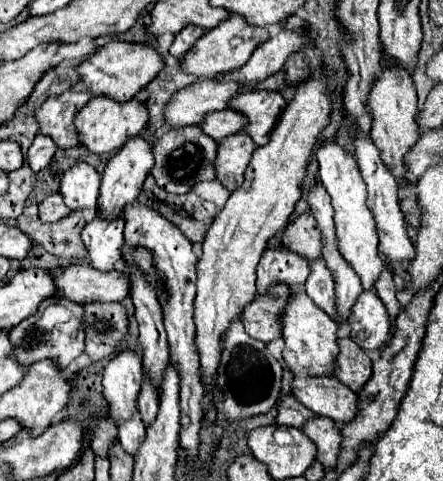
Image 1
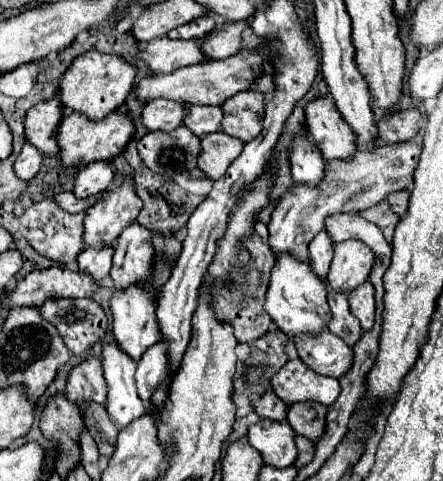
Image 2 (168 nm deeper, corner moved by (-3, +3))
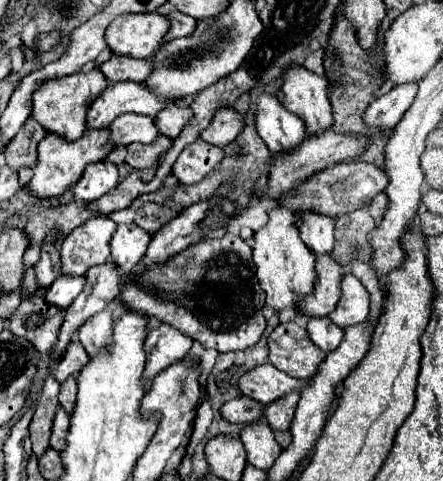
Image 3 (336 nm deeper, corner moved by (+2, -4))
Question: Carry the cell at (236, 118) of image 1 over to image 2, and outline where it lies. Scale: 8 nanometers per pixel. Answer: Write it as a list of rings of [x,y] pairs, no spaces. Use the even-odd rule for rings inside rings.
[[[191,105],[191,109],[187,109],[187,115],[183,119],[183,125],[187,129],[191,129],[197,137],[203,137],[207,133],[219,131],[223,113],[221,107],[201,107],[201,105]]]

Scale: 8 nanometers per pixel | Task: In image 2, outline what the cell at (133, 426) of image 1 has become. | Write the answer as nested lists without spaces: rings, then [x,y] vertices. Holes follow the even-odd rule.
[[[109,341],[101,351],[105,381],[107,381],[107,413],[117,427],[129,425],[139,413],[145,411],[143,401],[135,389],[135,367],[133,361],[117,341]]]

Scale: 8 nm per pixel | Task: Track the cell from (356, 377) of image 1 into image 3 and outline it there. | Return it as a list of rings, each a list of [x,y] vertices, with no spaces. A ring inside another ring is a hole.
[[[296,322],[278,324],[268,336],[268,348],[270,364],[300,380],[310,380],[310,376],[318,374],[318,368],[326,358],[326,352],[320,352],[306,328]]]

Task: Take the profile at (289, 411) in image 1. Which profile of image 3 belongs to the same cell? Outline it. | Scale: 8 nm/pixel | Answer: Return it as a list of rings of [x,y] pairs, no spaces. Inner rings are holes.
[[[240,396],[240,398],[234,398],[230,400],[224,408],[222,408],[222,414],[226,420],[230,422],[240,422],[240,424],[250,424],[250,422],[258,422],[262,418],[262,404],[246,398],[246,396]]]

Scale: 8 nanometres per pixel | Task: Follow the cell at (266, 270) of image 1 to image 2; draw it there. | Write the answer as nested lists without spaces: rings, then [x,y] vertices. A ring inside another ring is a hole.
[[[403,141],[403,143],[393,143],[393,145],[377,145],[373,151],[357,149],[353,153],[353,157],[349,157],[345,161],[325,161],[325,177],[323,177],[323,181],[319,185],[309,187],[309,185],[293,183],[281,195],[277,207],[271,213],[271,221],[269,221],[269,245],[271,245],[271,249],[275,253],[289,251],[295,259],[309,259],[307,245],[315,237],[315,233],[319,233],[325,227],[325,217],[335,215],[335,213],[359,213],[359,211],[365,211],[365,209],[373,207],[375,203],[383,201],[389,193],[409,187],[413,183],[413,171],[417,167],[419,153],[421,153],[421,145],[419,143],[413,143],[413,141],[405,143]]]

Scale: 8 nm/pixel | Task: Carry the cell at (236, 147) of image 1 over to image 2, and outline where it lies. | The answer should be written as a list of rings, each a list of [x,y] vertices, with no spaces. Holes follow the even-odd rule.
[[[223,131],[209,133],[201,137],[201,153],[197,157],[197,167],[209,177],[219,179],[231,165],[231,161],[243,151],[243,141],[225,135]]]

